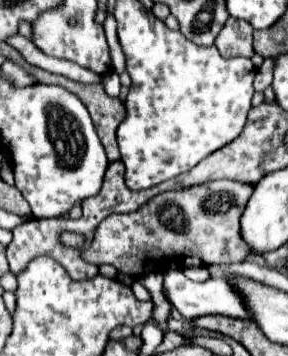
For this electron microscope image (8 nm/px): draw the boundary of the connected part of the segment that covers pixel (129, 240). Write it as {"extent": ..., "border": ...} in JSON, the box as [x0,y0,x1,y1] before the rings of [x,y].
{"extent":[82,180,252,278],"border":[[[216,180],[186,190],[162,192],[132,214],[112,214],[96,230],[92,246],[82,252],[90,264],[110,264],[118,272],[140,278],[170,268],[206,268],[210,264],[242,262],[252,248],[240,236],[240,216],[252,194],[252,184]]]}

